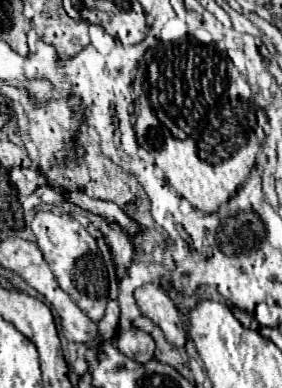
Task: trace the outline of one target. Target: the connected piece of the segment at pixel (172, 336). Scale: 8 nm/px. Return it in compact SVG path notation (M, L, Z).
M144 284L134 290L134 298L140 312L164 330L166 340L172 346L184 348L186 342L184 322L178 312L178 306L172 302L168 292L158 284Z

